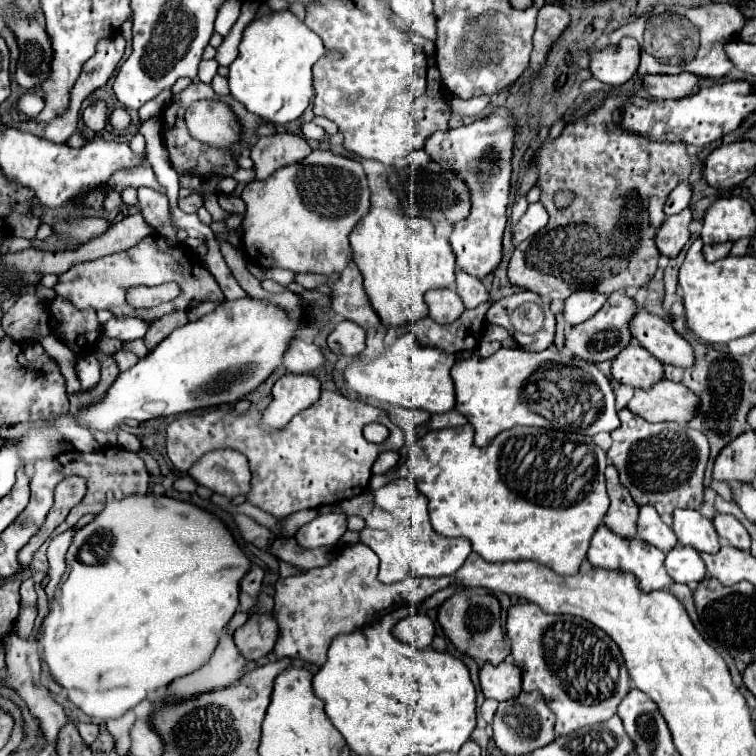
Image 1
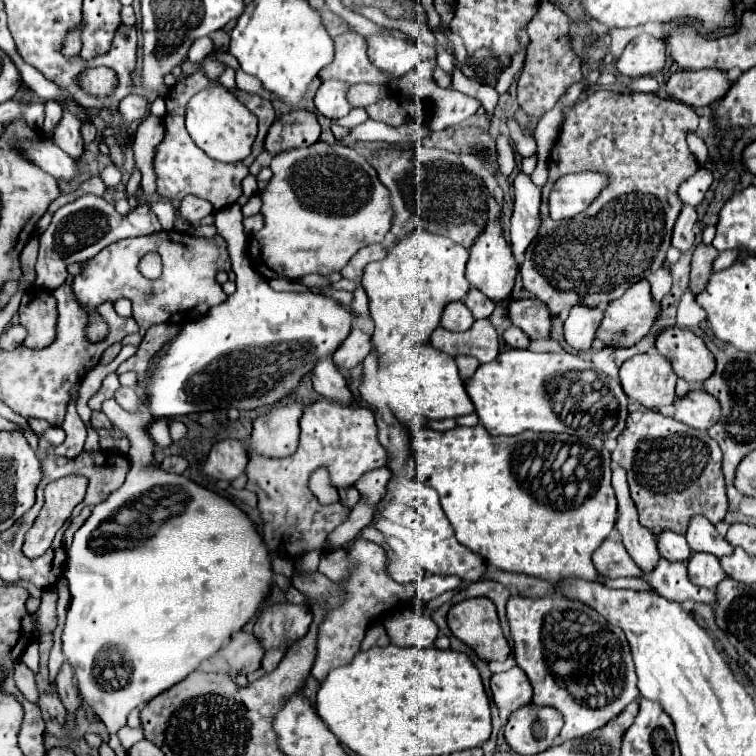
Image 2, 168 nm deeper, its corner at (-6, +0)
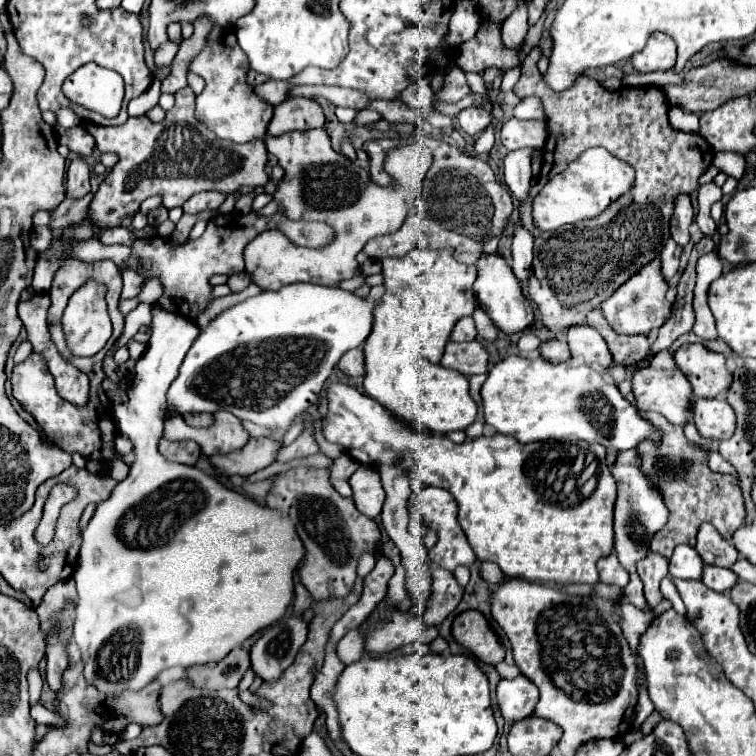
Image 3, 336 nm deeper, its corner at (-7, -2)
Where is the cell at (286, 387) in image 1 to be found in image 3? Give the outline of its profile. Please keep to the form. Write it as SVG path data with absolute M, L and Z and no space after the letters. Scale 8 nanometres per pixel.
M259 437L259 439L249 439L247 445L239 451L225 453L225 455L211 455L207 459L211 465L221 469L225 475L249 477L249 475L269 467L275 461L279 447L281 447L281 443L275 443L267 437Z

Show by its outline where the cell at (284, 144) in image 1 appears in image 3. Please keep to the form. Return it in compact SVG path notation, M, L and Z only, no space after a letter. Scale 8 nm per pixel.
M287 97L275 107L273 119L269 123L269 135L323 127L323 121L325 117L317 101L309 97Z

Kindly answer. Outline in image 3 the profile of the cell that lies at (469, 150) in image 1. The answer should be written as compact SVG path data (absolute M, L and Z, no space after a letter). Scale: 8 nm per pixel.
M487 255L477 261L477 267L479 267L479 275L475 281L475 295L479 305L489 313L495 327L503 333L519 333L527 329L533 323L533 307L521 293L521 285L515 279L507 261L499 255Z

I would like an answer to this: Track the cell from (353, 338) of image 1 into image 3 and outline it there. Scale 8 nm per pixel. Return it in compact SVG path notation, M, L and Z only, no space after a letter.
M363 347L351 349L347 351L341 361L339 361L339 369L349 375L349 377L361 377L365 375L365 357L363 357Z

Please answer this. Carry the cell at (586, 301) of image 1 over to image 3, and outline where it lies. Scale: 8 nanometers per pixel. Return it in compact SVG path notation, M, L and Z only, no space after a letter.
M577 325L567 331L567 343L573 357L581 357L587 365L599 365L609 369L613 365L613 355L601 337L601 333L589 325Z

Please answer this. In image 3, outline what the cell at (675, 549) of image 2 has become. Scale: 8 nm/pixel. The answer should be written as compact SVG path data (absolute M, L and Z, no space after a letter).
M689 545L677 547L669 563L669 575L677 579L701 579L701 573L703 561L699 559L697 551Z

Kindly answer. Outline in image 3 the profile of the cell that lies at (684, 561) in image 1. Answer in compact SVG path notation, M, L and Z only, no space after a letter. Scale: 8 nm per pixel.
M705 565L705 571L703 571L703 583L709 587L709 589L713 589L713 591L717 591L717 593L725 593L725 591L729 591L735 583L737 583L737 575L731 571L731 569L723 569L723 567L709 567L709 565Z

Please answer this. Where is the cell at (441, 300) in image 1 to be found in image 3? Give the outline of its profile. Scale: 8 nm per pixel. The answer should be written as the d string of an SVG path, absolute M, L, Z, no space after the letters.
M463 317L457 321L453 333L451 333L451 341L473 341L477 339L477 329L475 329L475 323L473 323L473 317Z

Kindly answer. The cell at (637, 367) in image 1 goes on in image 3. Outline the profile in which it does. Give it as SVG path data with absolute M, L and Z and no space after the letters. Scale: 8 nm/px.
M641 367L635 371L633 393L639 411L655 411L675 425L685 425L691 409L691 383L681 371Z

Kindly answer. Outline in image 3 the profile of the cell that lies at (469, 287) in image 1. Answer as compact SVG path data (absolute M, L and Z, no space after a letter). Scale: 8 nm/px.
M477 307L477 311L473 313L473 319L475 319L475 325L477 325L477 331L479 331L479 337L485 339L485 341L495 341L497 339L497 327L493 325L493 321L489 319L489 315Z

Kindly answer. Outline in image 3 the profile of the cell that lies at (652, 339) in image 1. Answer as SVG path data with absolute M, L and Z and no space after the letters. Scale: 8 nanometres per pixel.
M683 345L675 353L675 361L683 375L693 385L693 395L715 399L729 391L733 373L723 355L707 351L703 345Z

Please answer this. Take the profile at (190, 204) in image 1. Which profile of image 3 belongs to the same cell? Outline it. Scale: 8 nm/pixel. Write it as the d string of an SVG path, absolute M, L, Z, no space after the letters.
M201 191L197 195L193 195L185 205L183 211L185 213L199 213L199 211L217 211L217 207L227 199L225 193L221 191Z

